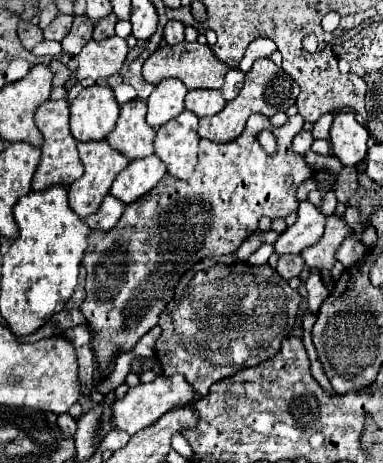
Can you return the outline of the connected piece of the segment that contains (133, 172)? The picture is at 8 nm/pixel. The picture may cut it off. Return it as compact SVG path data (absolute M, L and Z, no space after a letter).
M155 154L147 158L131 160L129 166L115 178L111 186L111 194L123 204L135 202L151 188L155 188L159 180L165 176L165 172L167 172L165 164Z

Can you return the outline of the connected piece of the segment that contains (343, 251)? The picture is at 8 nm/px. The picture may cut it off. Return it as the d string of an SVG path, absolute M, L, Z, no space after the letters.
M353 236L349 240L345 240L339 250L337 250L337 260L345 266L345 268L351 268L355 266L363 256L367 254L367 246L365 244L359 244L357 240L353 240Z

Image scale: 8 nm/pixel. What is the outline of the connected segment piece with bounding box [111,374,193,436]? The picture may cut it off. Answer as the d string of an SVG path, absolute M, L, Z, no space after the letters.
M173 374L169 378L167 376L157 376L149 384L141 382L139 386L129 388L129 392L125 394L123 400L115 400L111 404L111 410L113 410L111 424L113 424L115 430L123 430L129 436L135 436L137 432L155 424L165 412L169 412L169 408L175 408L177 404L191 404L191 402L193 402L193 388L181 374Z

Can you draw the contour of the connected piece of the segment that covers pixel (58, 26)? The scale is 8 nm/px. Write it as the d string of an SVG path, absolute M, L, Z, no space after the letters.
M59 14L47 28L45 28L45 40L63 40L63 36L69 32L71 24L73 24L73 18L71 14Z

